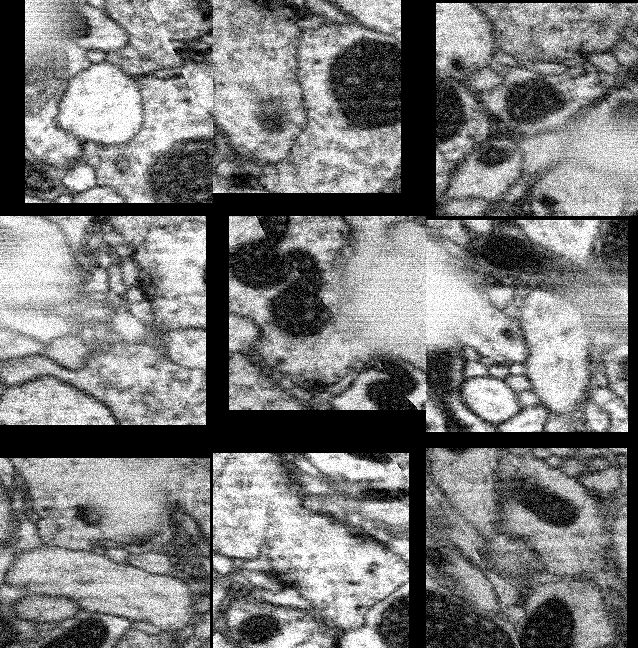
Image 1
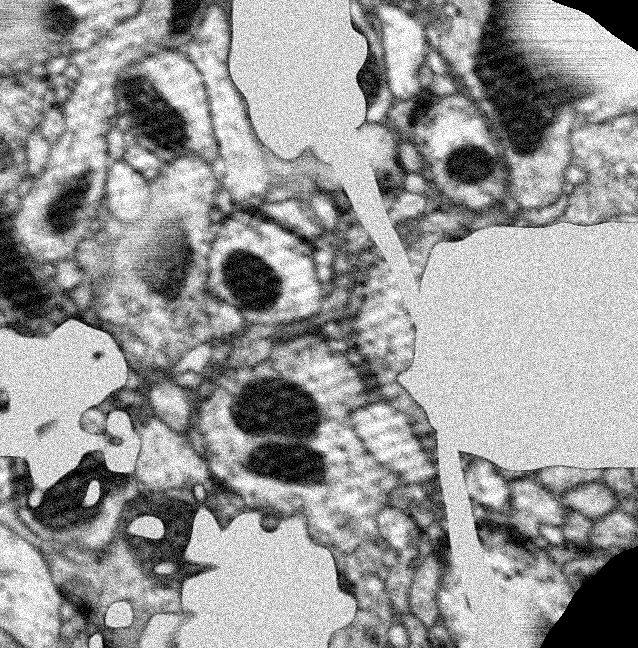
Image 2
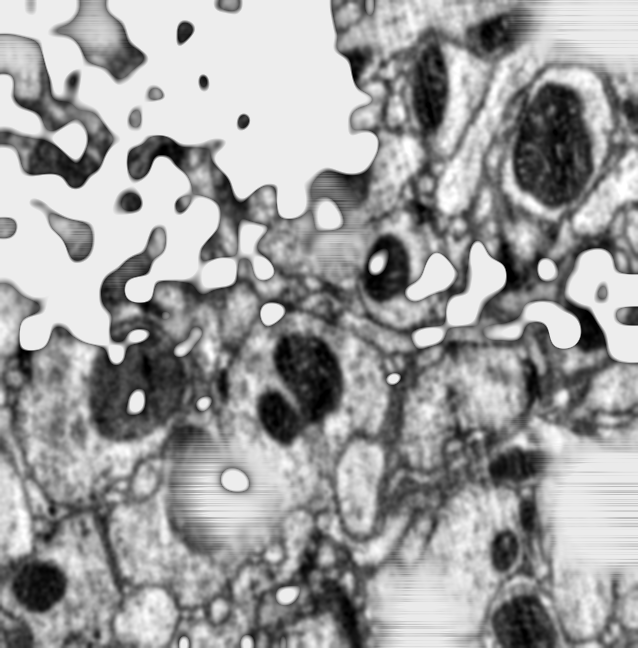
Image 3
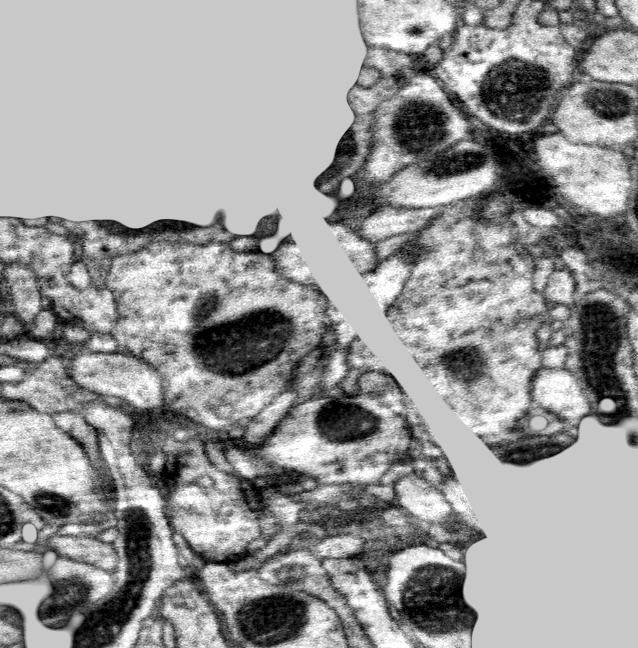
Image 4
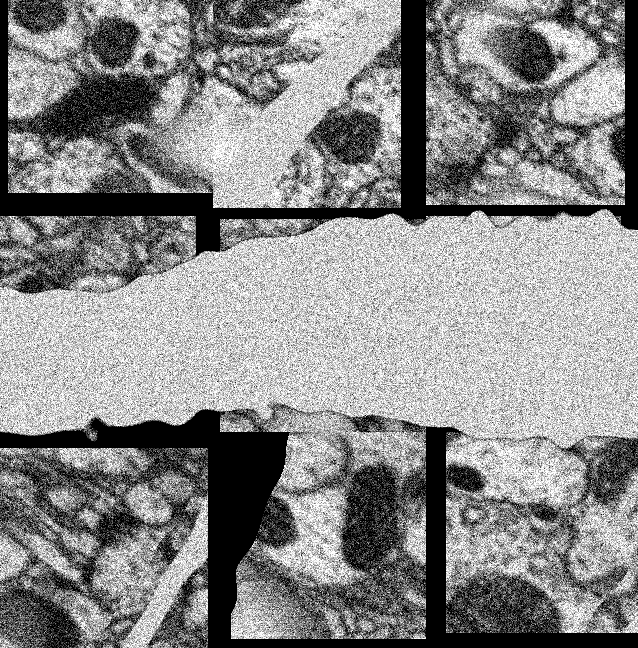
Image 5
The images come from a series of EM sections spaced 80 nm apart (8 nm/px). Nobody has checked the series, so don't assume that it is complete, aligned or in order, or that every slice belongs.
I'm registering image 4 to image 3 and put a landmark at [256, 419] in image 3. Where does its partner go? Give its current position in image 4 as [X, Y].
[213, 282]

